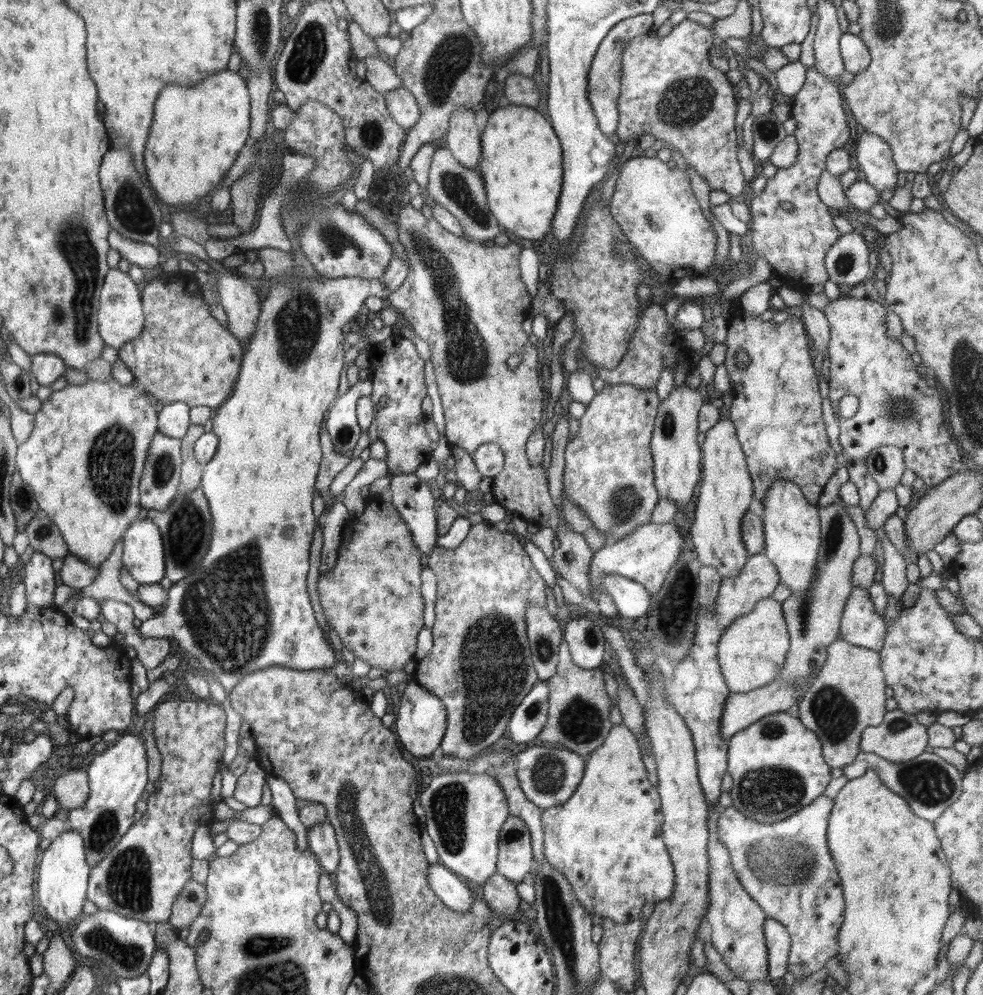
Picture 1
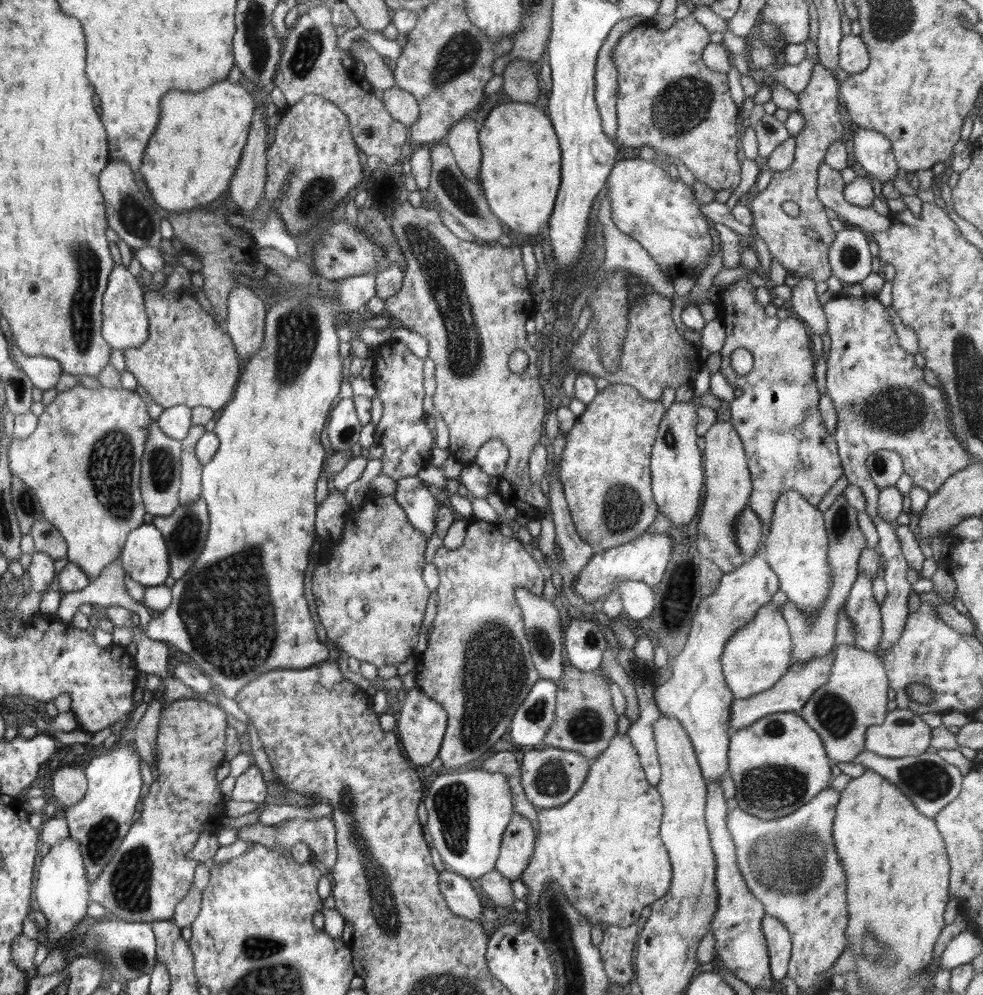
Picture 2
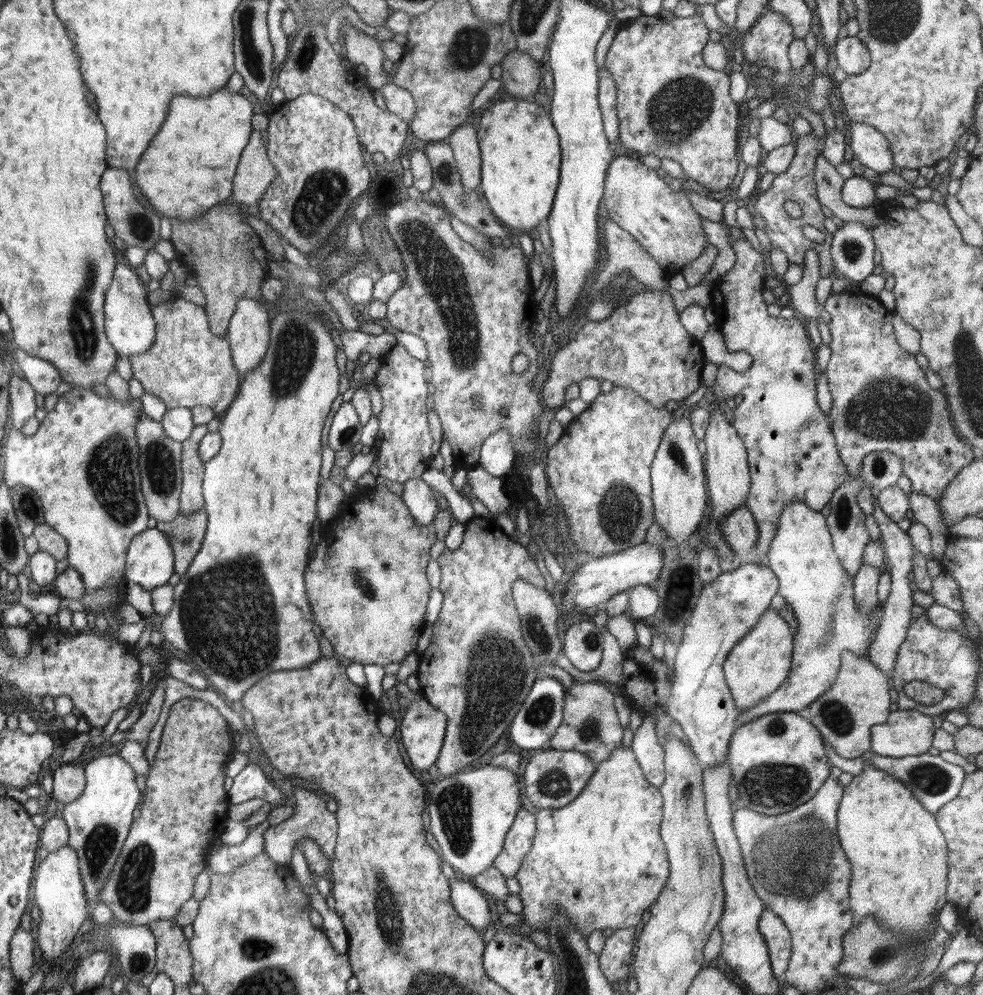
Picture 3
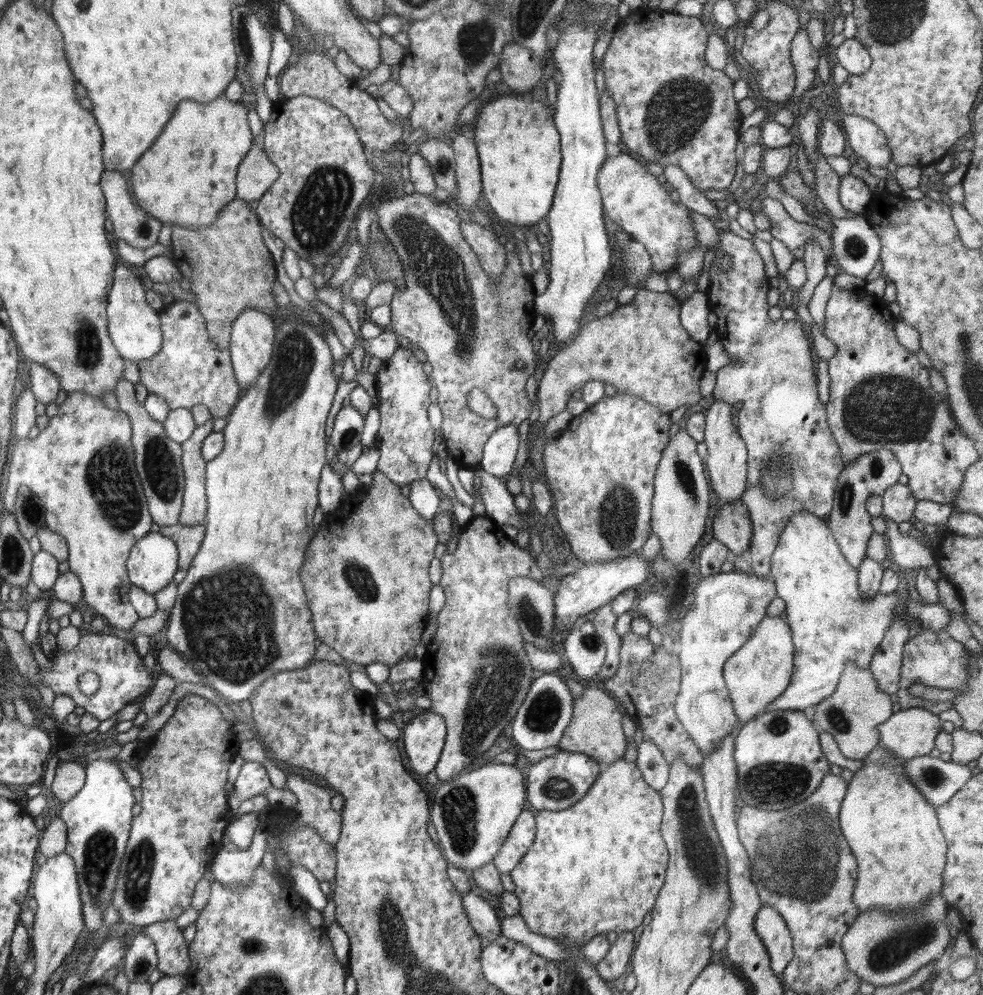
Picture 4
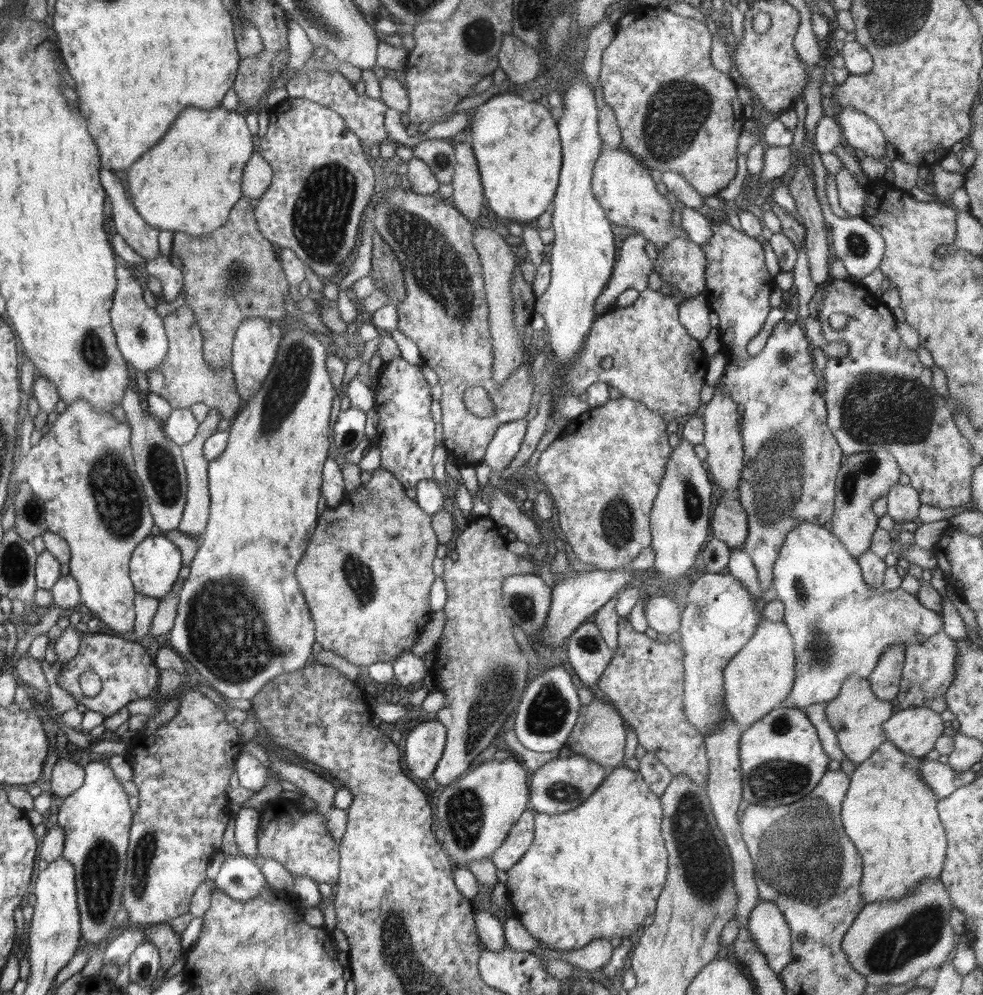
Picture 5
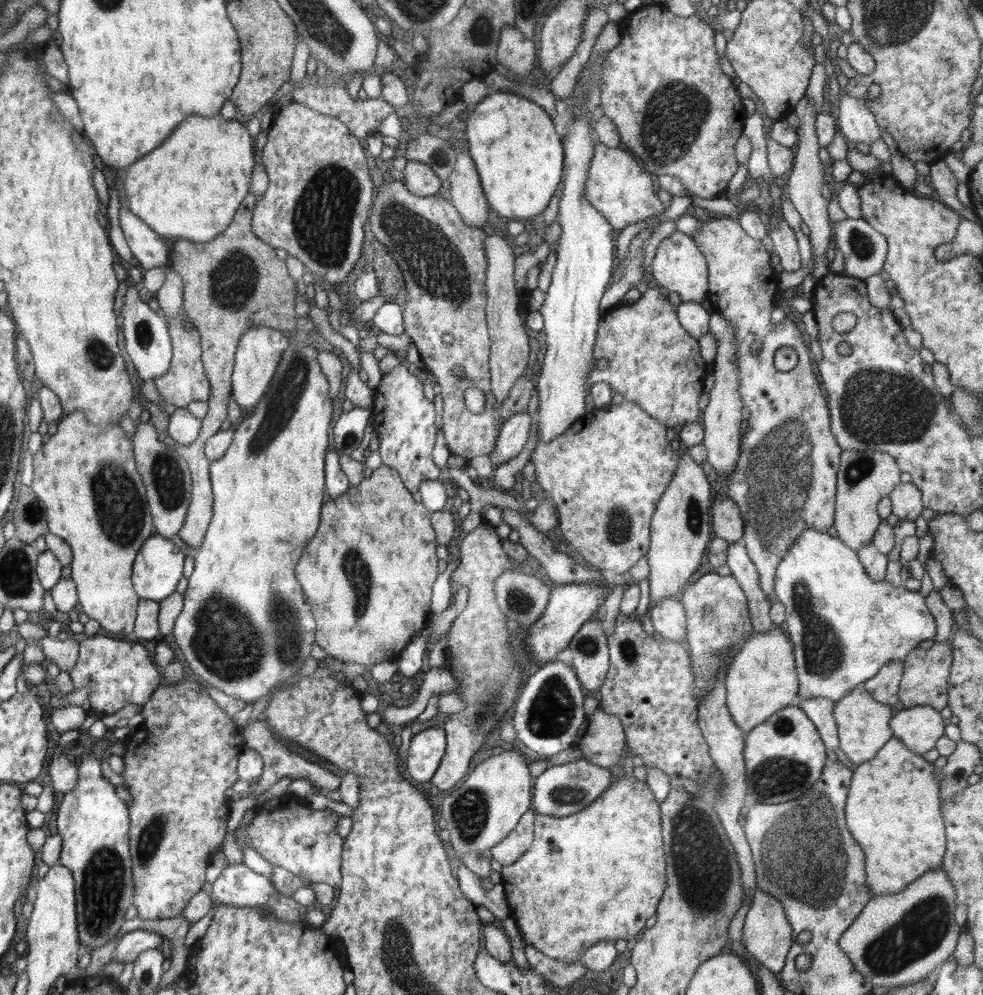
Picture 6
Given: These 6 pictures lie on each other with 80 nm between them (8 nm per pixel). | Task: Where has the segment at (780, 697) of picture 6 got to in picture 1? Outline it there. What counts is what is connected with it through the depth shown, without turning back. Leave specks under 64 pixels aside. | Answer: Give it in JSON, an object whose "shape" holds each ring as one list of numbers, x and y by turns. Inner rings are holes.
{"shape":[[773,597,759,600,748,614,733,620,718,641,718,664,729,692,750,692,774,681,782,670,789,648,782,605]]}

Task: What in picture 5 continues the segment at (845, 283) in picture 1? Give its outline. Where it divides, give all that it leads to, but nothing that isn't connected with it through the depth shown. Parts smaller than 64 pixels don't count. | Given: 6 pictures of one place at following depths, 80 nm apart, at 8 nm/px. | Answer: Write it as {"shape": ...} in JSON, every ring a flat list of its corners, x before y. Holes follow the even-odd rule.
{"shape":[[828,202,820,203,825,223,832,228,834,254,843,262,849,276,862,279,872,274,880,266,885,253,885,240,882,235,863,217,840,218,836,216]]}

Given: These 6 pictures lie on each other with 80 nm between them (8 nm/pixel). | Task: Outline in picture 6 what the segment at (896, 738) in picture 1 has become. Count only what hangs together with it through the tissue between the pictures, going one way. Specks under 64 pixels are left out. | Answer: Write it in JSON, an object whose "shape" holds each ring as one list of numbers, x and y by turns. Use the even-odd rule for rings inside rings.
{"shape":[[928,705,903,709,892,716,889,725,893,736,919,755,934,748,946,728,940,711]]}

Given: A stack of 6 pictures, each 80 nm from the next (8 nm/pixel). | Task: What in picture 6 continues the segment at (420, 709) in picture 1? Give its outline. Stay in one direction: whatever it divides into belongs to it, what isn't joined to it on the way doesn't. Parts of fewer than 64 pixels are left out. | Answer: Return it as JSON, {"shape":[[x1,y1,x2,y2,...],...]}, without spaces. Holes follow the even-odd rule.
{"shape":[[443,728,422,729,412,737,408,749,406,770,410,778,418,782,429,782,438,770,446,748]]}

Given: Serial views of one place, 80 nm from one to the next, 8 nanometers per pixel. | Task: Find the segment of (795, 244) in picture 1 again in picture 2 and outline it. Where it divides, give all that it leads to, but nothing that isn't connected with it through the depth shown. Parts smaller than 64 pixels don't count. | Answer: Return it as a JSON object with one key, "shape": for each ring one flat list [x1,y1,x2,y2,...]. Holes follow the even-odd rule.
{"shape":[[816,64,812,69,810,81,804,91,799,92,798,114,804,118,805,127,795,136,795,155,793,163,786,169,774,172,768,187,762,193,755,193,750,204,753,226,757,235,766,243,772,259,780,261,787,272,796,272,798,276,808,277,814,283,826,282,832,276,828,251,836,233,824,211,825,206,817,197,818,168,824,160,827,148,832,142,841,140,844,126,839,112,839,82,824,66],[782,202,796,202,800,208,798,217,786,214],[805,228,811,228,820,237,813,240,808,237]]}

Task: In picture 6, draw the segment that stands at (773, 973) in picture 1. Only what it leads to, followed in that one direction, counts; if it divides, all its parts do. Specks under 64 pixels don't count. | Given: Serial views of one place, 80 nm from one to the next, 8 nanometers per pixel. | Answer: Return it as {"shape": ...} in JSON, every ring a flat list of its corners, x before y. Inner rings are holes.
{"shape":[[757,888,743,925,742,942,745,950,758,960,759,964,778,974,784,968,787,953,793,941,791,934,792,927,780,901]]}

